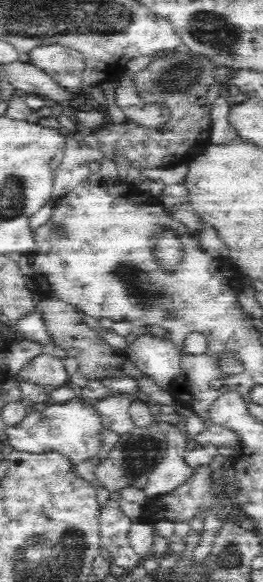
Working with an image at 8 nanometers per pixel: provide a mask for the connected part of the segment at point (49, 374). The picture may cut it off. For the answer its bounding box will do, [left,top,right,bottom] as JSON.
[20,354,70,390]

